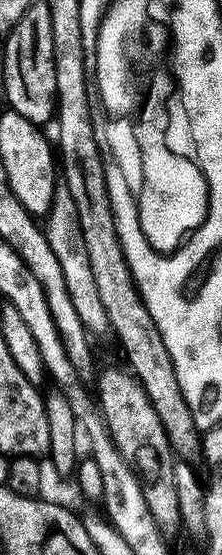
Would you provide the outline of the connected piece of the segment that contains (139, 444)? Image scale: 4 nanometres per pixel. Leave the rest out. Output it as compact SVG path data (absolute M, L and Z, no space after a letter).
M126 367L106 369L99 375L96 404L120 455L124 455L128 467L132 467L132 471L138 476L138 482L144 491L144 503L148 503L148 511L152 511L158 530L164 535L170 535L181 520L173 477L176 454L164 431L164 423L160 423L156 407L152 407L150 397L144 391L141 381Z

